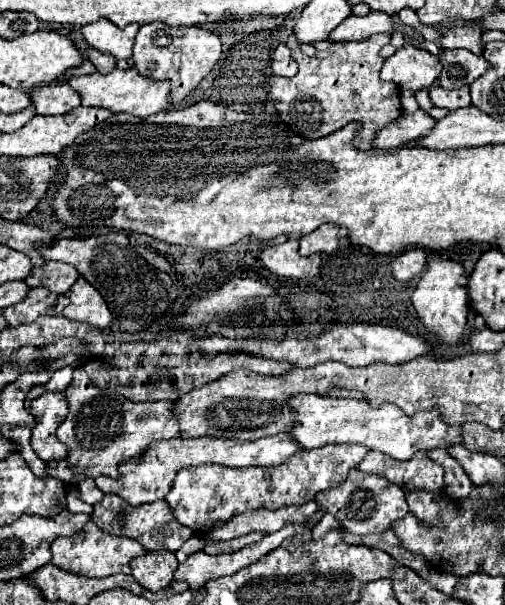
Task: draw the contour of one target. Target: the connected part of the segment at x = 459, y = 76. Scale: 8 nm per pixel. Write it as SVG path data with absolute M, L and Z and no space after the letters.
M467 49L441 51L439 59L441 59L441 65L443 65L443 71L441 71L437 83L443 89L459 89L463 85L469 85L477 77L481 77L489 67L485 57L475 55Z

